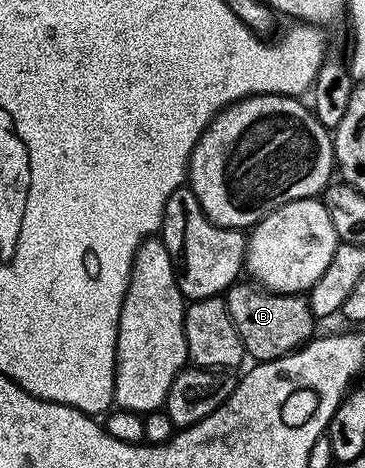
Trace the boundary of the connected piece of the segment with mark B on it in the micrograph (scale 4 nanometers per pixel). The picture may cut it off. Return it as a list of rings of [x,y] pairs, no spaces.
[[[237,282],[228,289],[226,303],[230,318],[244,343],[245,353],[253,361],[263,362],[289,356],[297,348],[303,348],[309,340],[313,339],[312,308],[303,295],[269,292],[261,290],[255,283],[244,283]]]

